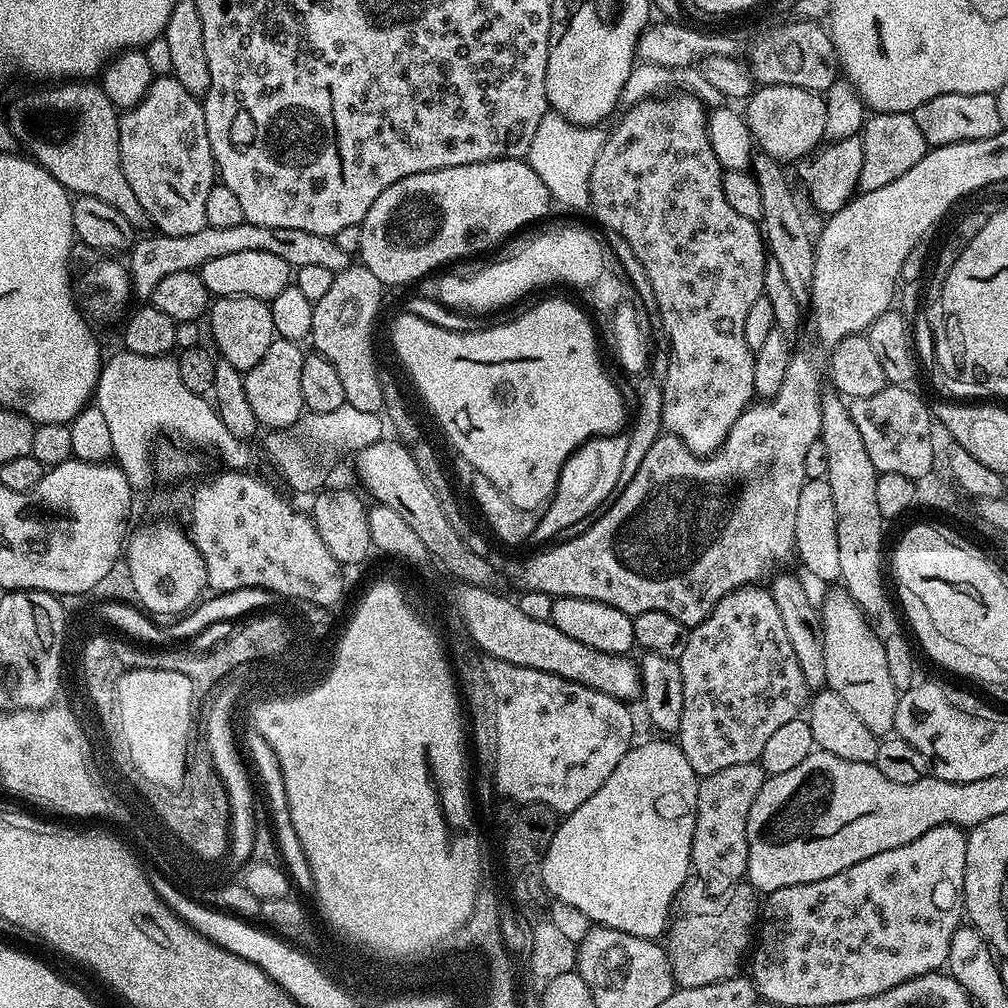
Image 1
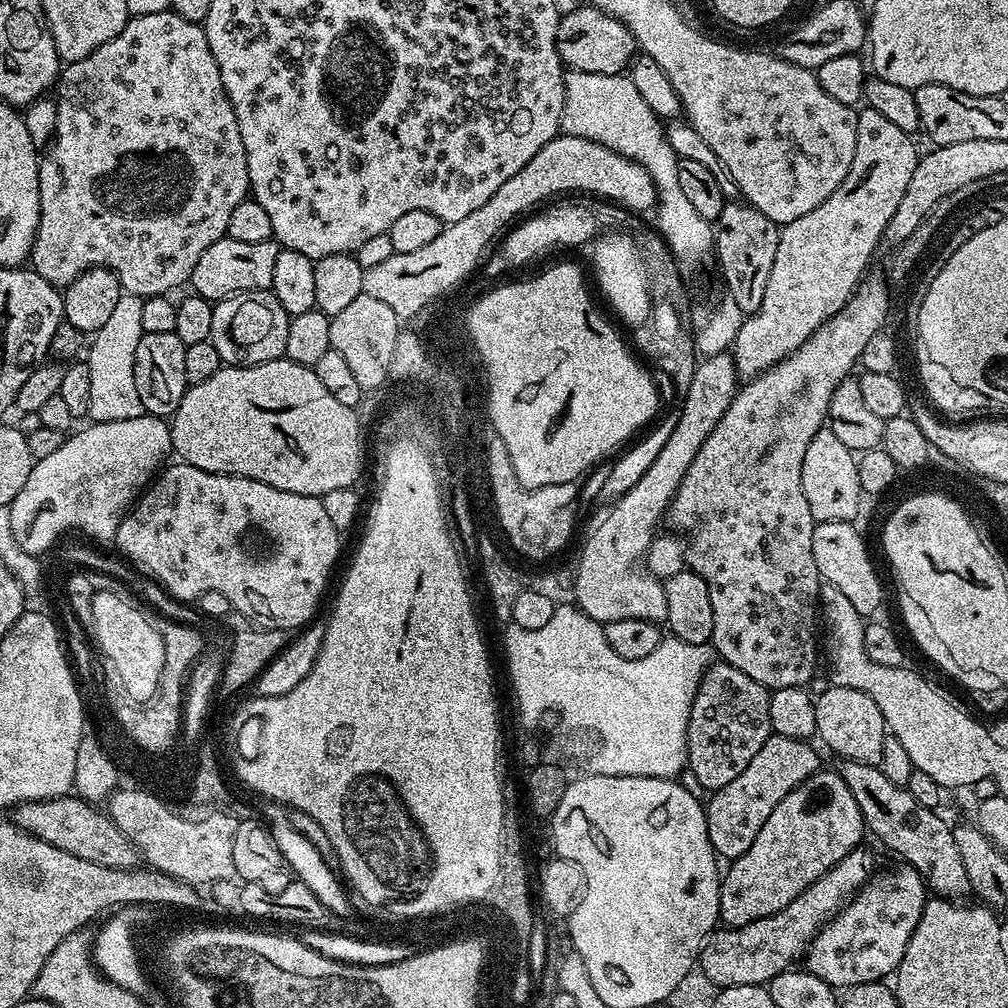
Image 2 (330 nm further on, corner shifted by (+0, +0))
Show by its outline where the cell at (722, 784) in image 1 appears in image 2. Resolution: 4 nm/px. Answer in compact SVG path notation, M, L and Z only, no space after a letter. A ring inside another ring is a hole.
M773 734L762 750L750 758L750 766L746 766L746 770L742 770L734 782L726 782L726 786L715 789L709 795L712 797L706 800L706 826L717 857L724 859L725 856L725 861L731 862L746 854L754 838L758 838L758 830L762 830L766 818L774 814L774 806L778 806L778 802L782 802L790 790L806 782L806 778L821 771L820 756L812 746L806 740L782 738Z

